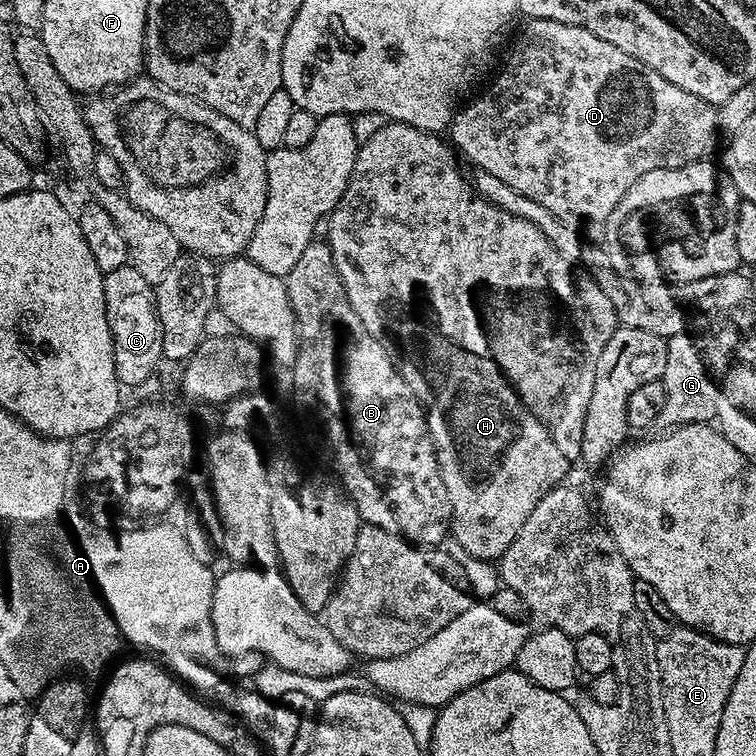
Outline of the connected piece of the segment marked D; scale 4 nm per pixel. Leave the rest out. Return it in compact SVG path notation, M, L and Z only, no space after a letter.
M528 20L525 25L524 33L513 42L512 53L509 54L504 69L497 74L496 81L477 100L469 99L453 116L450 125L451 143L455 151L465 161L468 159L472 166L486 170L486 174L494 174L494 178L502 178L502 182L514 186L518 194L526 194L526 198L534 198L534 202L546 206L546 210L550 210L550 214L554 214L558 222L566 222L566 226L583 234L589 241L599 241L603 237L604 227L610 214L614 214L614 206L622 202L622 194L626 194L626 190L630 190L630 186L634 186L634 182L638 182L642 174L650 170L686 166L693 160L701 159L707 153L704 151L707 150L712 135L715 137L718 132L716 108L702 98L690 94L690 90L682 90L682 86L674 86L674 82L666 82L666 78L662 78L658 70L650 70L650 66L638 62L638 58L630 58L630 54L618 50L618 46L610 46L610 42L602 42L602 38L590 34L590 30L582 26L570 26L566 22L553 20Z

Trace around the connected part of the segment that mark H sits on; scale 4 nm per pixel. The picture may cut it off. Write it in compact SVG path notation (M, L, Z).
M389 122L361 143L356 149L350 182L327 217L329 232L326 243L332 252L338 278L342 278L346 298L350 306L354 306L354 314L358 314L362 326L370 330L373 338L384 345L396 371L424 407L424 415L428 417L428 433L432 435L436 447L440 477L450 498L450 532L453 537L456 535L455 543L474 558L496 562L508 549L510 542L518 538L518 530L522 530L526 518L530 517L530 512L544 493L559 485L565 479L563 476L578 464L582 450L582 426L586 422L590 394L594 394L594 370L598 370L598 358L602 358L602 350L606 350L606 342L610 342L616 332L618 321L614 306L610 306L610 298L602 294L591 276L583 270L577 270L573 261L558 254L558 250L550 246L546 234L542 234L534 222L506 214L506 210L494 206L476 193L471 179L466 172L464 176L460 169L461 161L453 145L447 139L440 139L444 138L435 132L423 132L409 124Z

